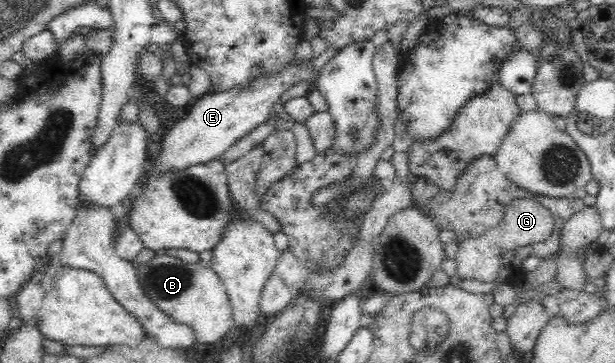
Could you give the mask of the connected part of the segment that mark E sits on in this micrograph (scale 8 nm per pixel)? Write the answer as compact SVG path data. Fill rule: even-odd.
M295 55L293 61L289 65L283 65L283 69L279 69L277 73L263 73L243 85L235 85L233 89L203 94L188 106L187 116L178 120L163 136L161 153L154 161L154 167L158 167L158 171L169 171L219 159L219 155L237 139L253 131L257 124L268 121L273 113L273 105L289 87L303 82L311 83L316 76L312 61L300 61Z

